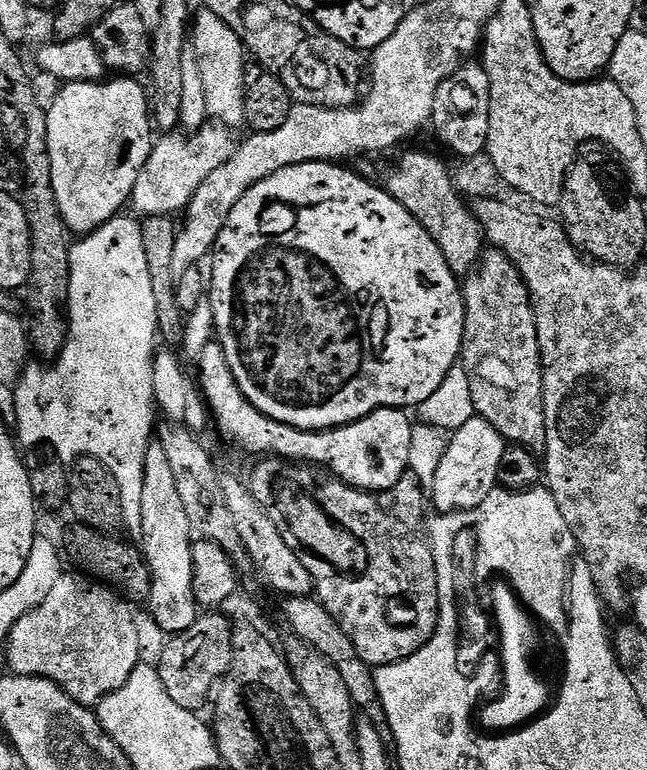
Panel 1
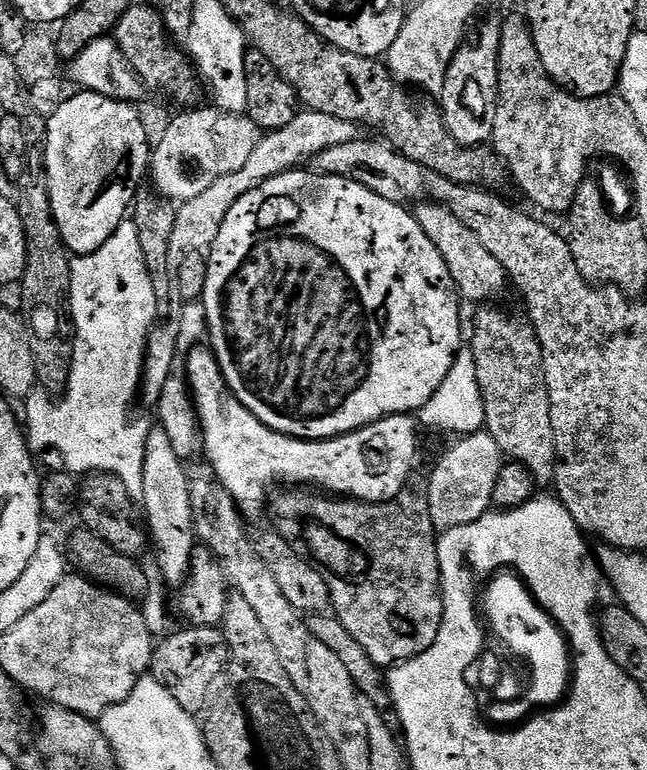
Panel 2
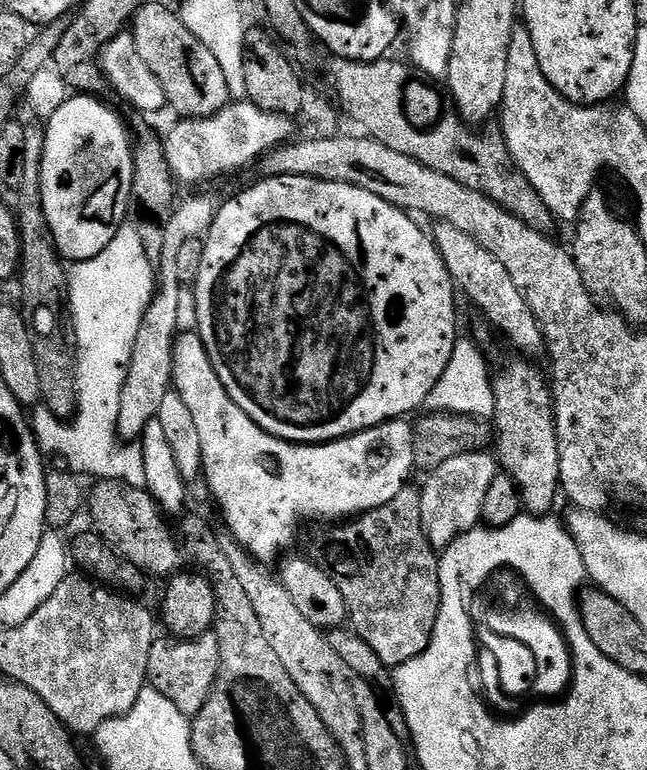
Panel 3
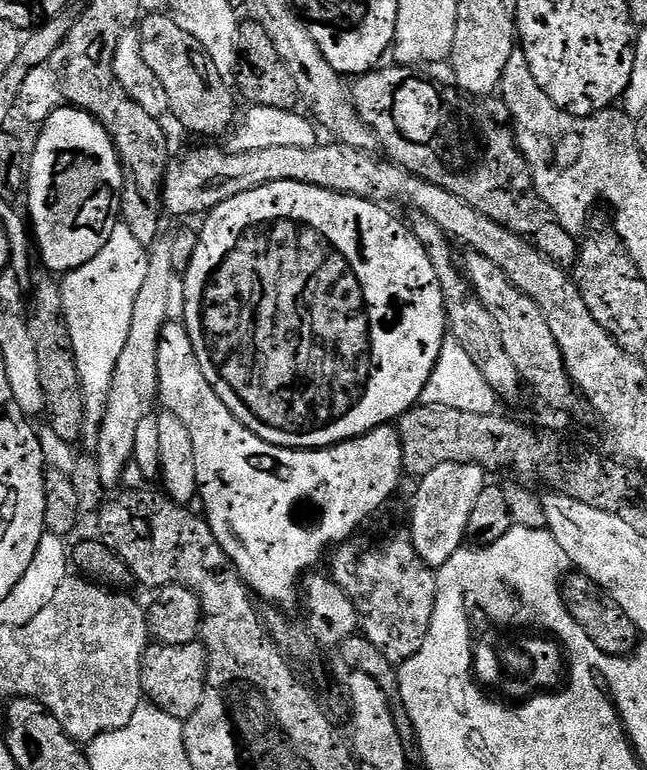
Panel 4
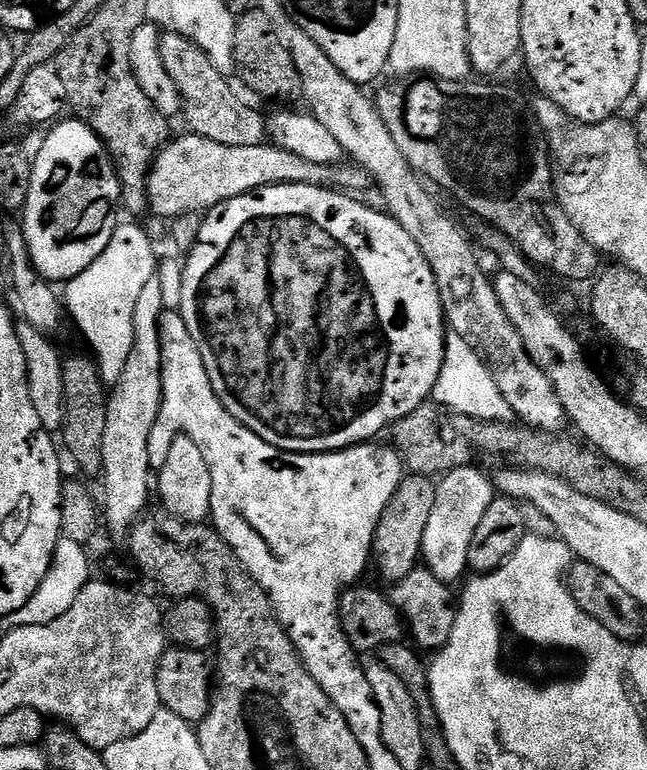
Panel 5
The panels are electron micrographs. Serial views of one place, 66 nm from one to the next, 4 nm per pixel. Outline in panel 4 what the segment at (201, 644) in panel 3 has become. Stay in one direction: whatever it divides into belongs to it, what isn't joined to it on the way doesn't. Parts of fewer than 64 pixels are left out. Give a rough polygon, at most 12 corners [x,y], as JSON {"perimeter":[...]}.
{"perimeter":[[149,643],[142,690],[181,722],[202,706],[203,643]]}

